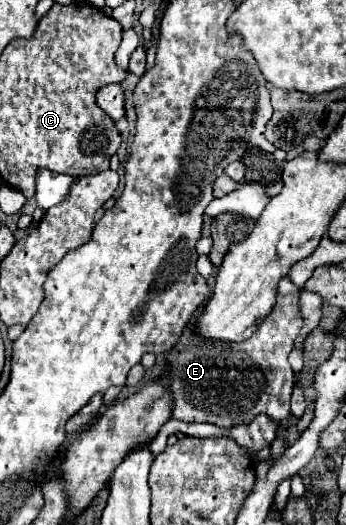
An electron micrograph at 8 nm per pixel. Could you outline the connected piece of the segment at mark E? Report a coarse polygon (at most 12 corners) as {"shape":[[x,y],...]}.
{"shape":[[299,292],[251,340],[191,328],[167,354],[173,418],[219,428],[289,418]]}

